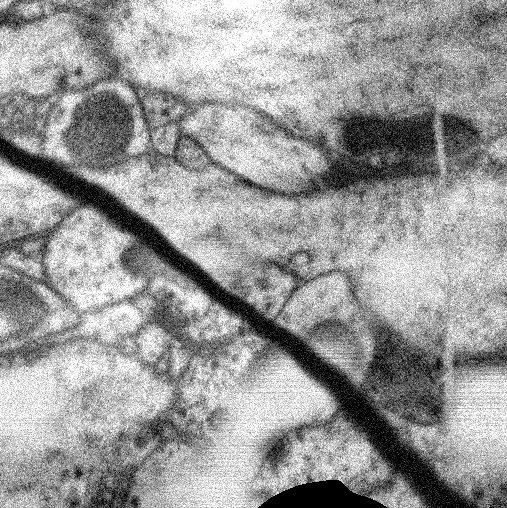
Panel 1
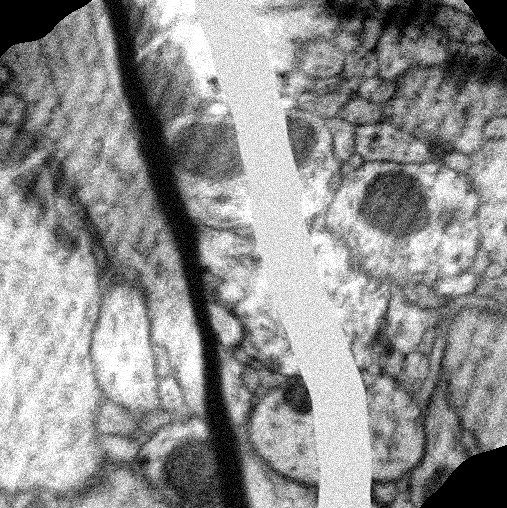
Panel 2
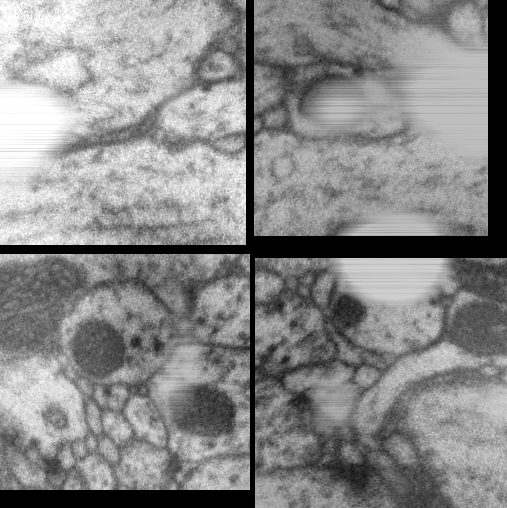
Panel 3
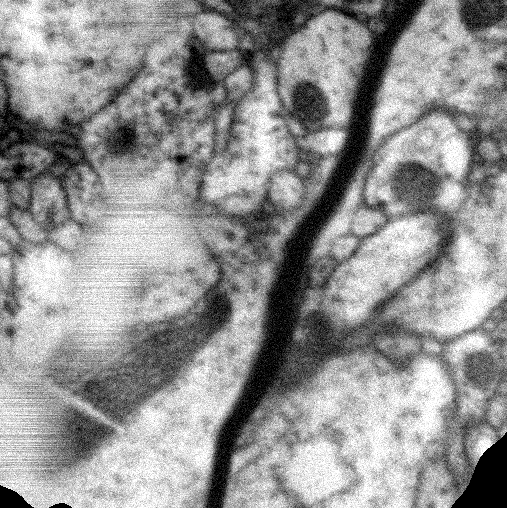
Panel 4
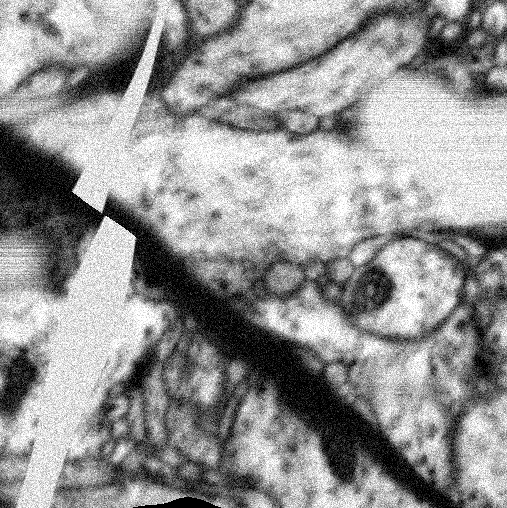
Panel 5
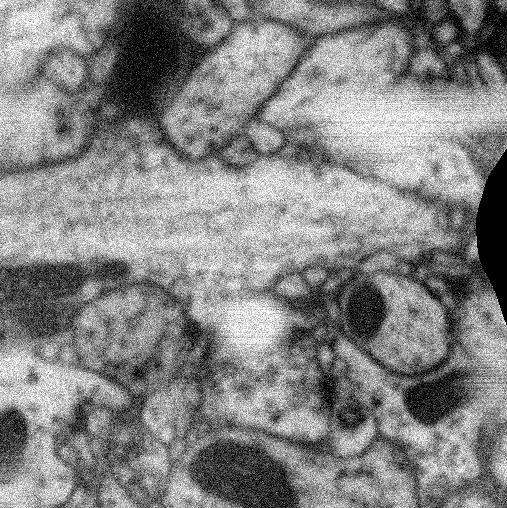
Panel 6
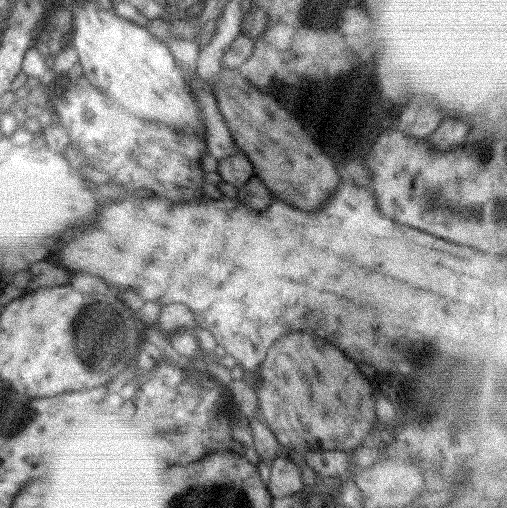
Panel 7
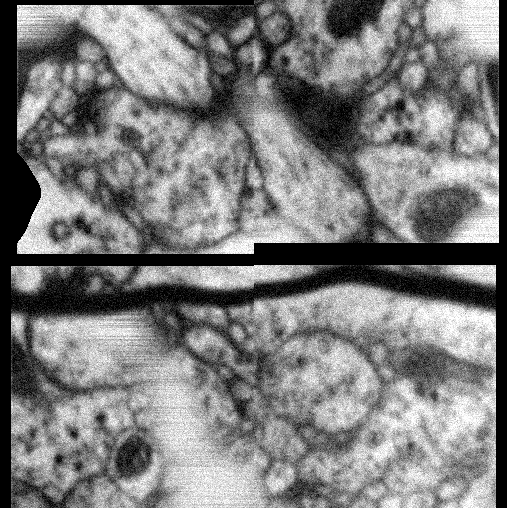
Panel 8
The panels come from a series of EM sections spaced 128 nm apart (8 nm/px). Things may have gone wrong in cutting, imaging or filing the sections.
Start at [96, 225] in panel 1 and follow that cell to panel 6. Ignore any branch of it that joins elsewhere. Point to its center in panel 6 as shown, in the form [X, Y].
[399, 322]

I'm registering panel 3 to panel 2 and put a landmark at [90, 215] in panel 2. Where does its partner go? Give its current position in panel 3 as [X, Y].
[71, 154]

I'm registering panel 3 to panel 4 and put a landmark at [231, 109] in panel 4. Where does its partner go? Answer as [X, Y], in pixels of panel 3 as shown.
[303, 373]

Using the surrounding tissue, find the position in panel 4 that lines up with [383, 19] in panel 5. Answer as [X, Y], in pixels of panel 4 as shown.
[475, 239]

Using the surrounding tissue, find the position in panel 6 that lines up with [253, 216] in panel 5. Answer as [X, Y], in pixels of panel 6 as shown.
[248, 233]

